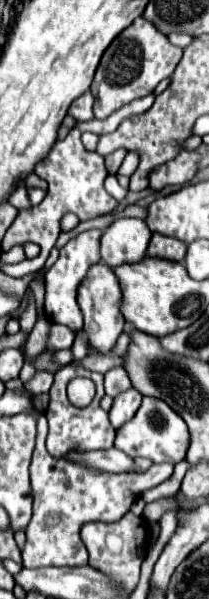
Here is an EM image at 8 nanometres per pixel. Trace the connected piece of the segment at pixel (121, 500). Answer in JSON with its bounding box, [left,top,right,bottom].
[23,414,173,568]

